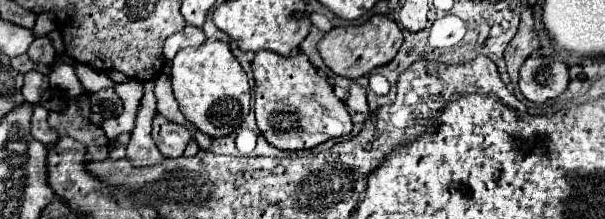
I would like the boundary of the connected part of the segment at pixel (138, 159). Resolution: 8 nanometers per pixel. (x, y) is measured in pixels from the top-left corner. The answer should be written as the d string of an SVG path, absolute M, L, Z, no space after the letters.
M148 82L144 84L144 102L138 110L136 126L130 132L130 142L126 146L126 158L130 158L130 164L134 166L150 166L164 160L150 136L150 122L154 118L154 110L156 110L154 82Z

